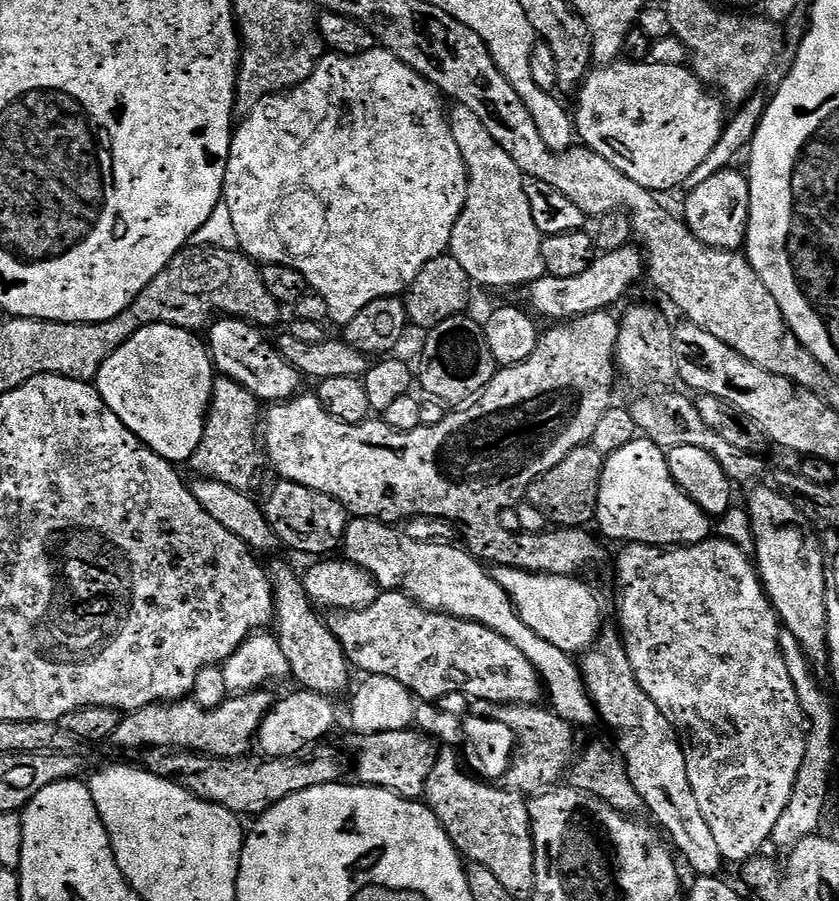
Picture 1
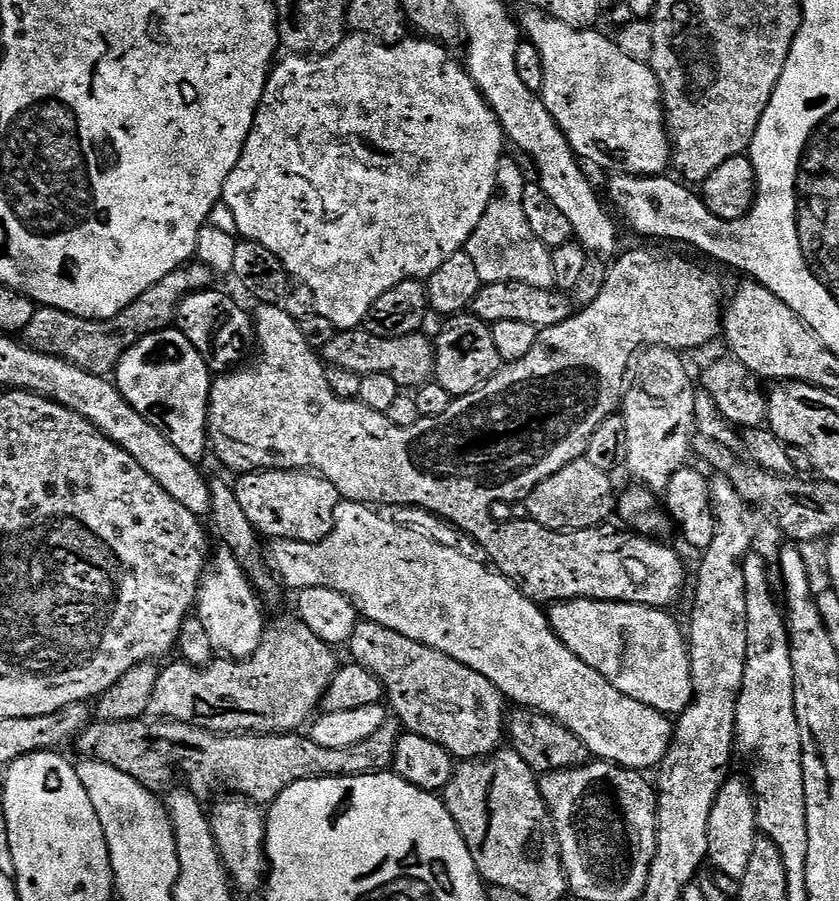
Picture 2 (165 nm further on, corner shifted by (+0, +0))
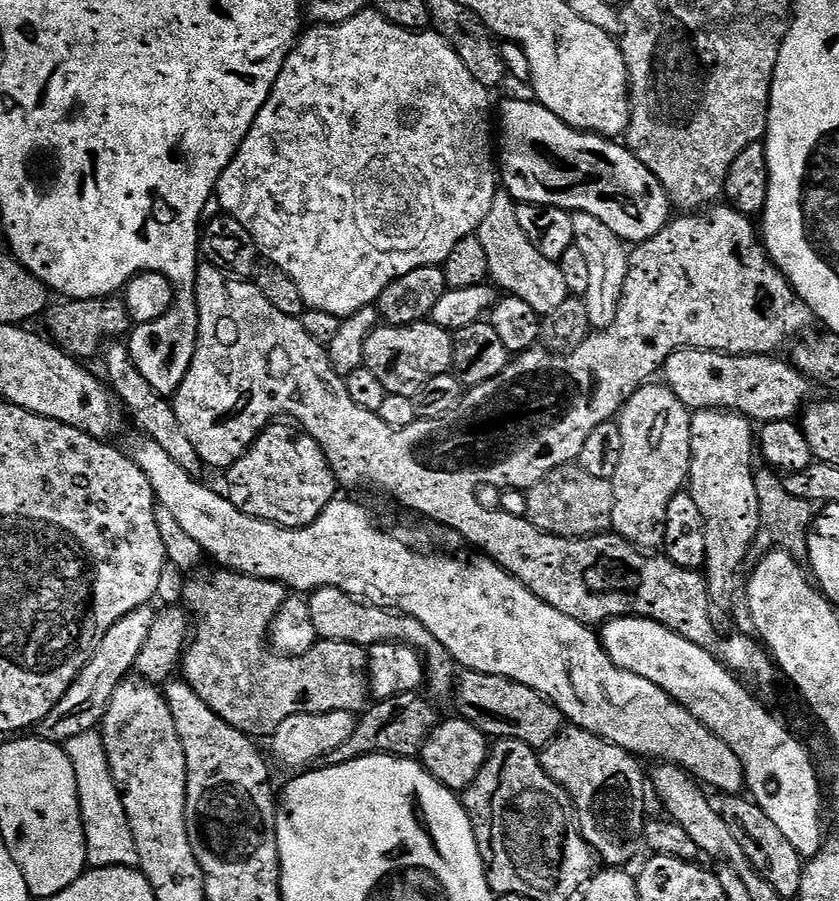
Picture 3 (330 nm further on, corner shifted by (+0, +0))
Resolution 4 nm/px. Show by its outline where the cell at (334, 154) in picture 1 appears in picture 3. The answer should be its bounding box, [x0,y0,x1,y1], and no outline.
[214,10,498,318]

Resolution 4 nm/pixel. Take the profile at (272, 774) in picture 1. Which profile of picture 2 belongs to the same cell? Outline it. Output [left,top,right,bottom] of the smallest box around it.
[74,718,401,806]

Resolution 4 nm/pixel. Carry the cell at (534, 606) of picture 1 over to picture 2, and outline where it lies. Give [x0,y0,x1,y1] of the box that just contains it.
[546,600,692,718]

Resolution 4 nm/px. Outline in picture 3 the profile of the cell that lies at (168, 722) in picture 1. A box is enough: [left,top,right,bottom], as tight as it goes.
[182,567,369,738]

